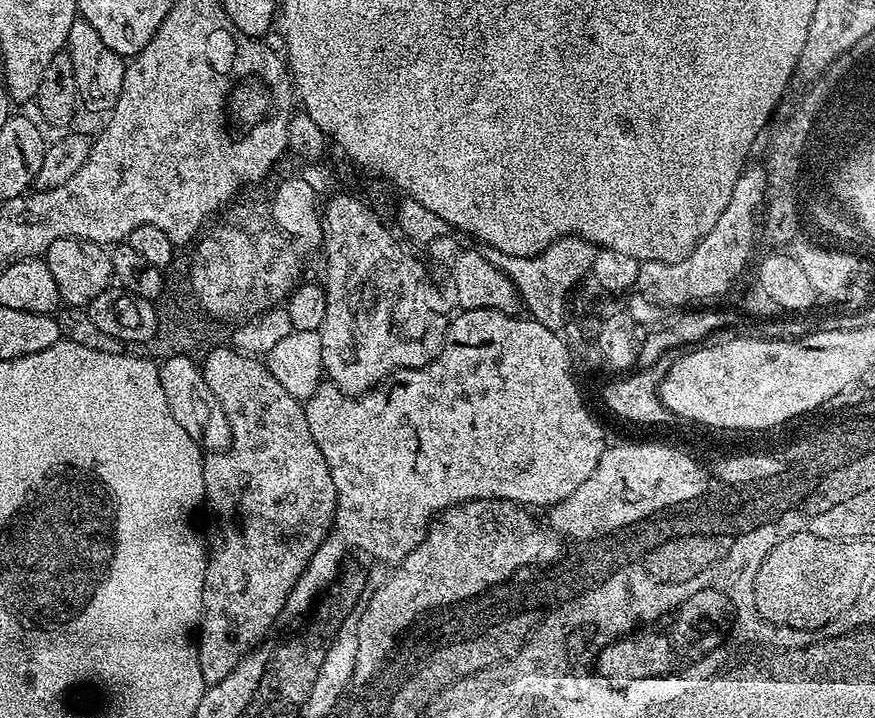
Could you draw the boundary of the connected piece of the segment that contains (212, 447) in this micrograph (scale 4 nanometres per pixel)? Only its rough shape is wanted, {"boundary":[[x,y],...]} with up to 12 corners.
{"boundary":[[165,357],[159,382],[178,426],[205,451],[232,442],[193,357]]}

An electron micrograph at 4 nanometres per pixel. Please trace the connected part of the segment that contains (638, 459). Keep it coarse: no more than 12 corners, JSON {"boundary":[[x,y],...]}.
{"boundary":[[668,444],[605,447],[547,509],[574,536],[695,496],[704,472]]}

